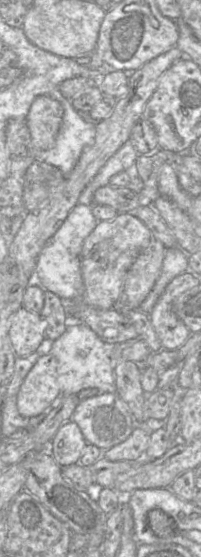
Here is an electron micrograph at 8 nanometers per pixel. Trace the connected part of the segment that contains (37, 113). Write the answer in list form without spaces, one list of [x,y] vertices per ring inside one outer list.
[[[39,96],[35,99],[26,117],[35,149],[49,150],[54,147],[62,117],[63,108],[57,100],[49,96]]]

